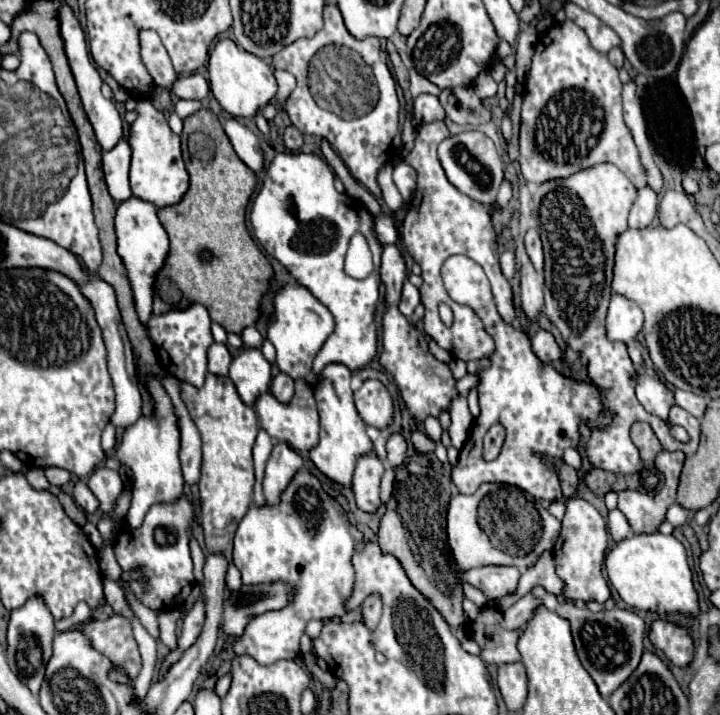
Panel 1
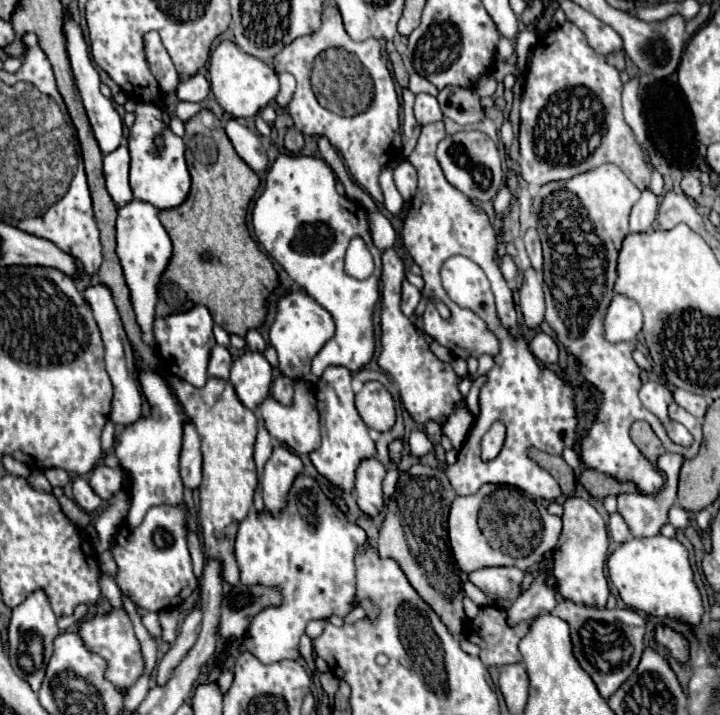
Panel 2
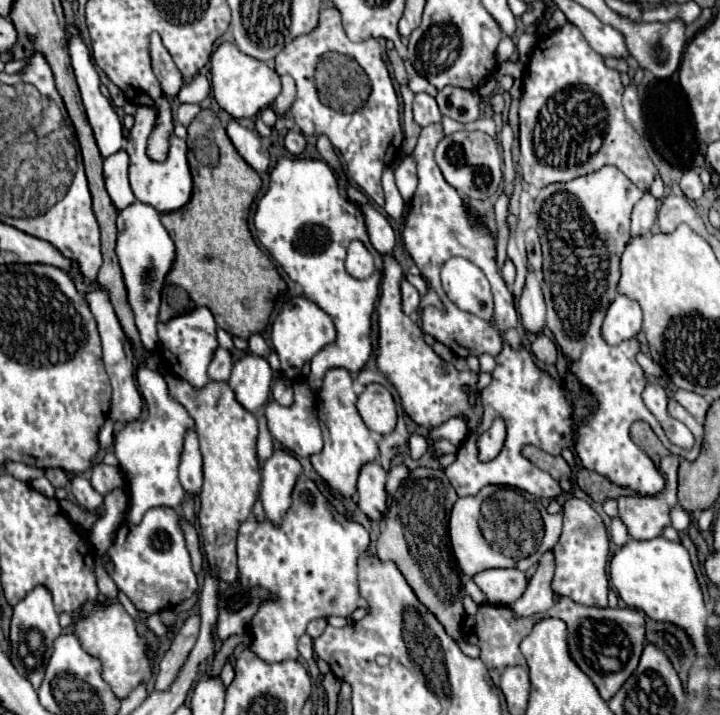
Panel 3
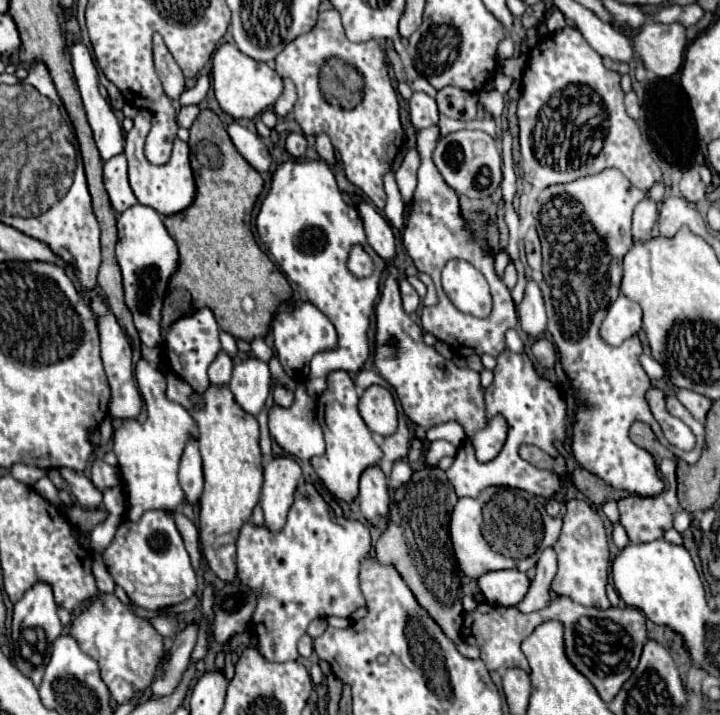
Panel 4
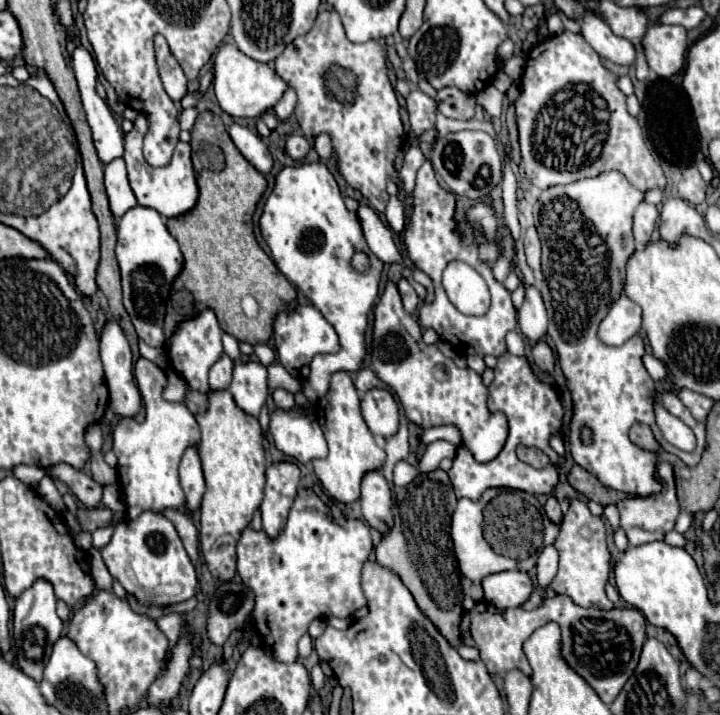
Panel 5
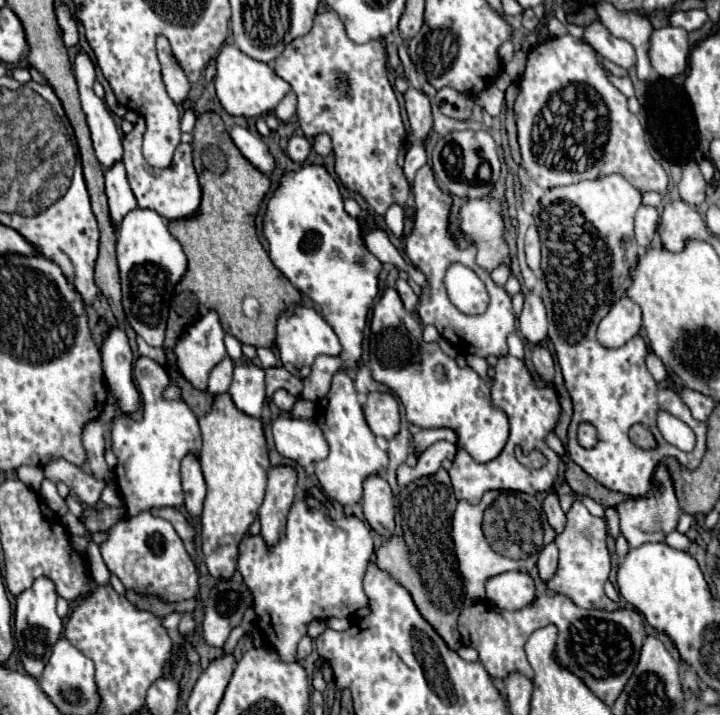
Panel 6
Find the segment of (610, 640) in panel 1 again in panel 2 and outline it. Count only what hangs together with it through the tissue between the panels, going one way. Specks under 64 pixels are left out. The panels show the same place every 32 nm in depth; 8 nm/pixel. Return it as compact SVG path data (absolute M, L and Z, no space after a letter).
M560 600L552 614L570 624L572 646L580 666L590 674L602 698L610 698L640 662L644 650L644 618L630 608L594 610L590 606L578 606L572 600Z

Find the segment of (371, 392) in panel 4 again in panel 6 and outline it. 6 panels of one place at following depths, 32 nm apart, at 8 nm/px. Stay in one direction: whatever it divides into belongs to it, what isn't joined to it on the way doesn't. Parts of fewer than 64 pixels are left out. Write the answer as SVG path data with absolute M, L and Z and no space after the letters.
M370 392L364 402L364 418L376 436L394 438L400 430L398 402L390 392Z

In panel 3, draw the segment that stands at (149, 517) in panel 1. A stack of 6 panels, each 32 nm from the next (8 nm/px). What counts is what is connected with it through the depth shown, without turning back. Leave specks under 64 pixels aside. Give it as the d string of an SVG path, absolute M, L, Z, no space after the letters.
M152 508L138 526L124 522L116 532L114 544L108 548L108 556L114 562L112 580L138 610L160 612L164 608L174 608L198 588L180 520L182 516L176 508Z

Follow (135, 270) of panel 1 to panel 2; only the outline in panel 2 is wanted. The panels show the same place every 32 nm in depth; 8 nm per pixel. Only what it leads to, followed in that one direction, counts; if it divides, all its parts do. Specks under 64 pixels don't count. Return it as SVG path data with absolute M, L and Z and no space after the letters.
M132 200L118 208L116 234L118 234L116 254L124 268L136 320L144 332L144 340L150 346L154 346L152 320L154 320L154 306L156 306L156 288L160 282L160 272L164 272L164 264L168 264L168 256L172 256L172 242L168 238L168 232L158 220L158 210L142 200Z

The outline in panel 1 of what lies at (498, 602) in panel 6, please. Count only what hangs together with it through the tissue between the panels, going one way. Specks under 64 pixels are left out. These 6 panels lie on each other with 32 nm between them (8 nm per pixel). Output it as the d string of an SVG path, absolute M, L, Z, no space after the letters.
M480 566L462 572L462 580L484 592L490 600L512 594L516 590L520 572L516 566Z

